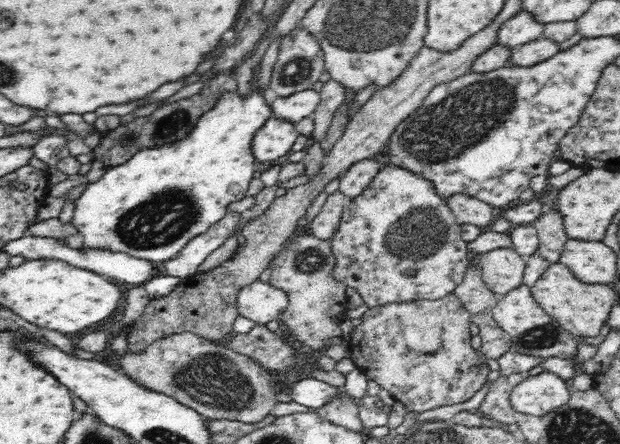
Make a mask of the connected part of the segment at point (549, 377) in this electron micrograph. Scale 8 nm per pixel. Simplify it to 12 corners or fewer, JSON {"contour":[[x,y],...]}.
{"contour":[[551,372],[512,391],[512,410],[544,417],[568,403],[568,385]]}

